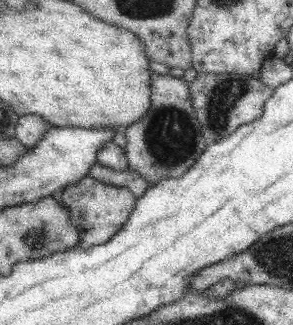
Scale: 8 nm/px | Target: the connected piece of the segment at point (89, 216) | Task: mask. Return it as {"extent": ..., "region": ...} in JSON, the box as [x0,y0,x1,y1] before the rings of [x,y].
{"extent":[59,176,136,247],"region":[[[84,176],[75,184],[70,184],[62,190],[59,204],[68,207],[68,213],[77,227],[80,247],[90,247],[105,243],[127,221],[134,208],[136,198],[123,187],[106,185],[103,182]]]}

